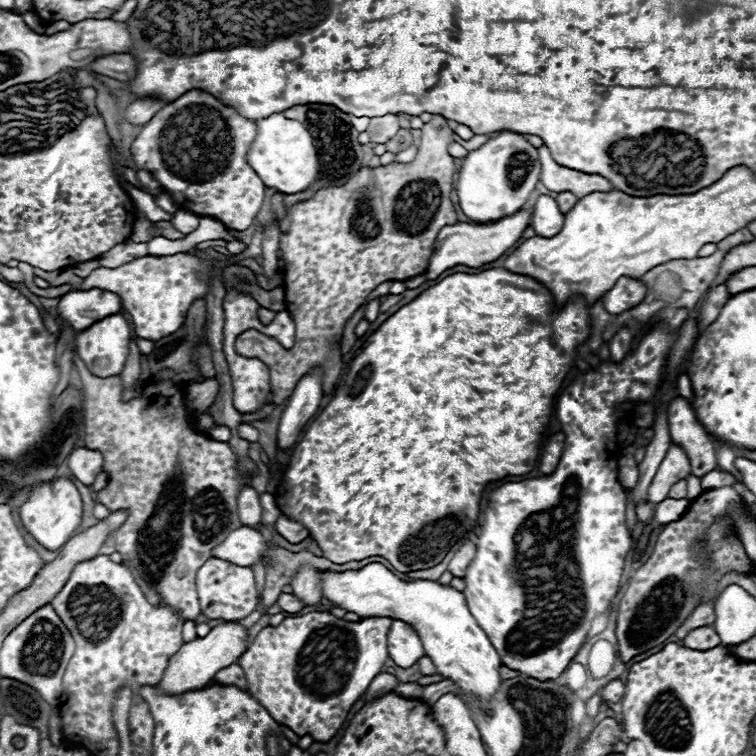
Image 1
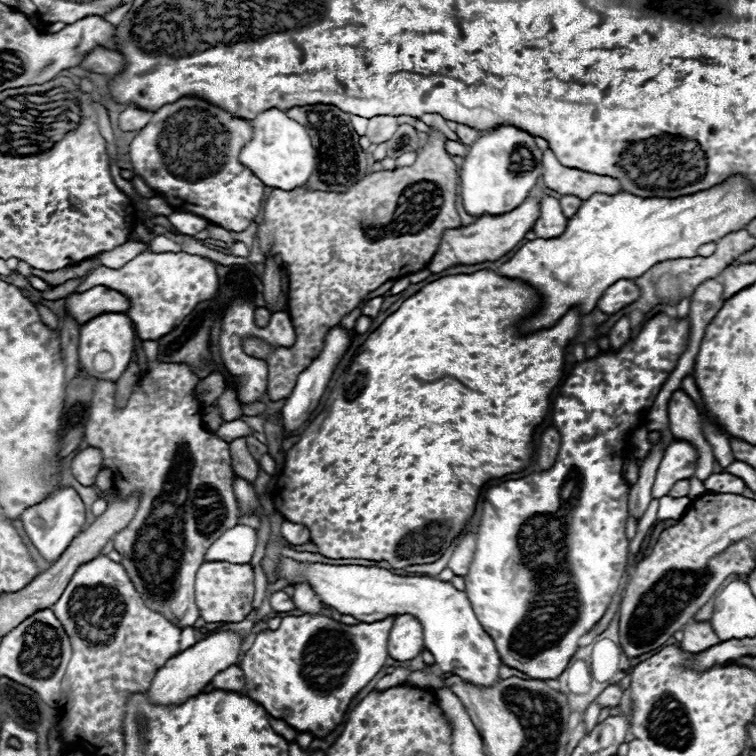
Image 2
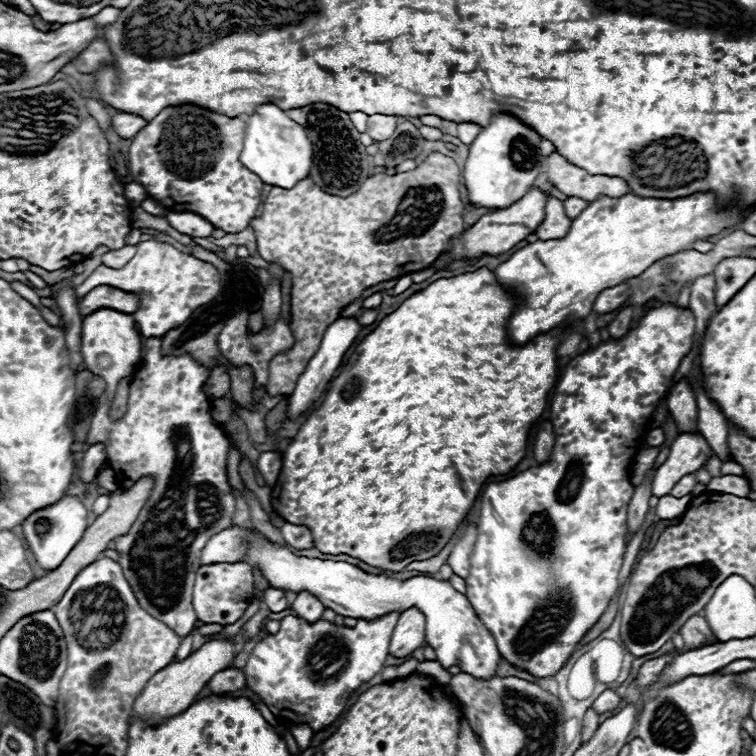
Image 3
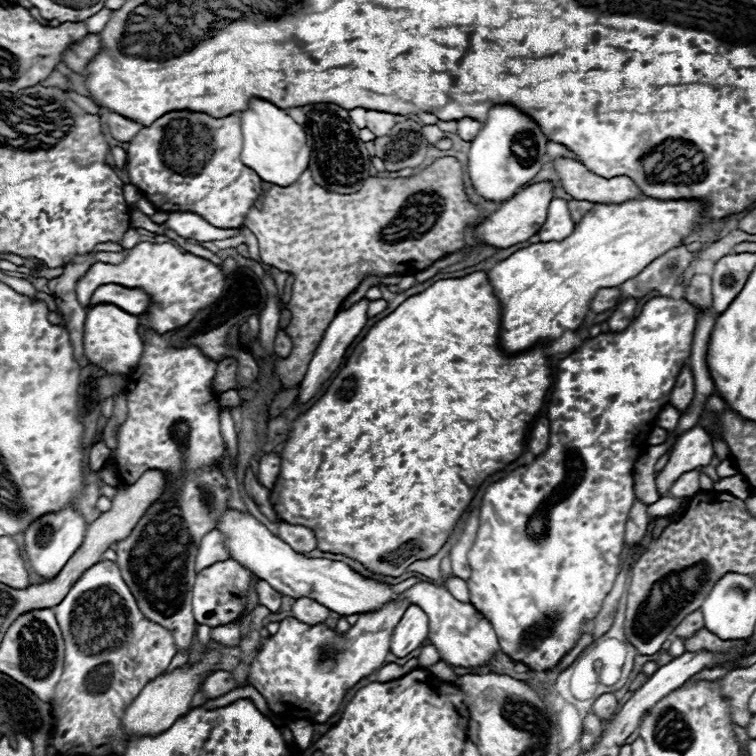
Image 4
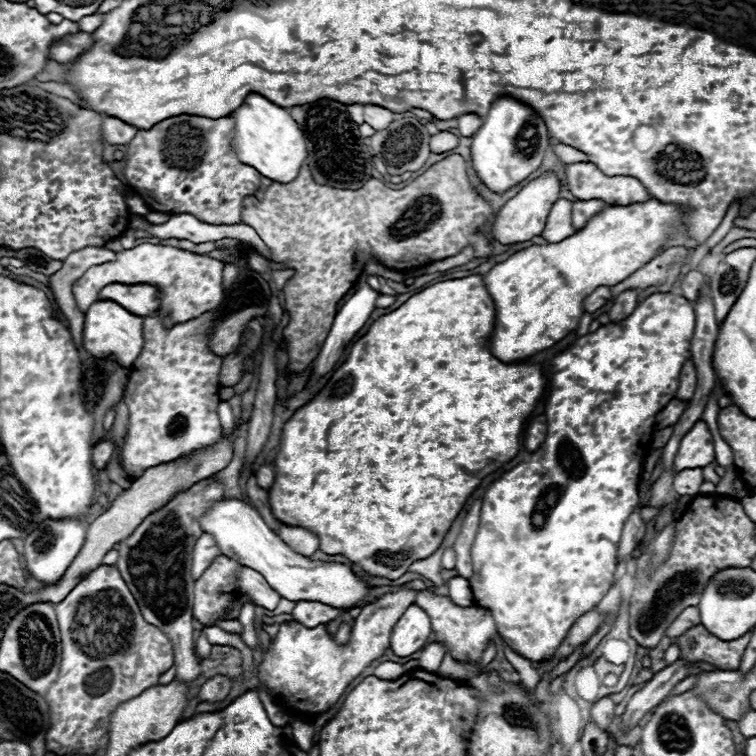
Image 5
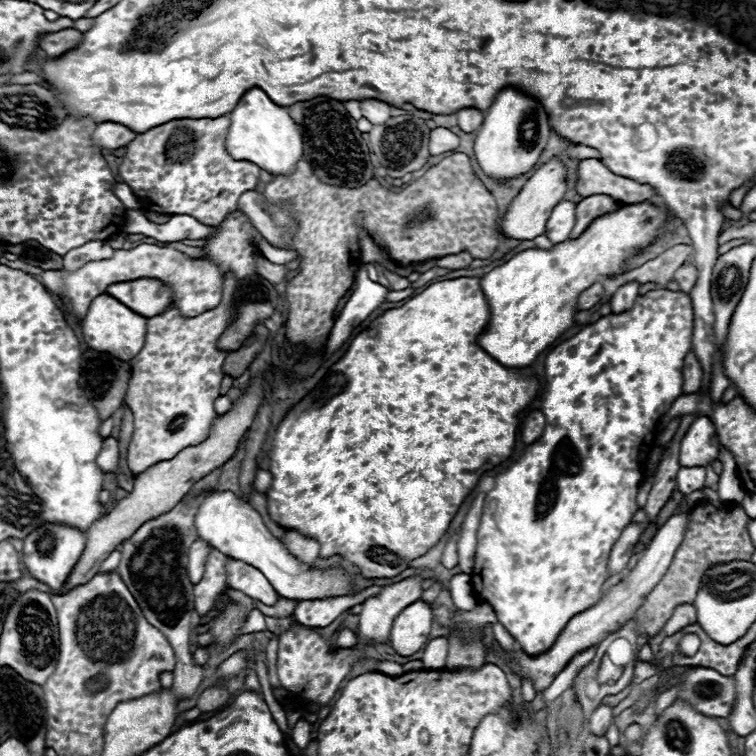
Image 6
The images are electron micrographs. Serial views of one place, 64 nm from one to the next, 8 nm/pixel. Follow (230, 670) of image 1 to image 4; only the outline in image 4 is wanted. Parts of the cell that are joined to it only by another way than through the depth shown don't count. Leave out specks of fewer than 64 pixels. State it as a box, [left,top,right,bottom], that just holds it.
[202,670,236,698]

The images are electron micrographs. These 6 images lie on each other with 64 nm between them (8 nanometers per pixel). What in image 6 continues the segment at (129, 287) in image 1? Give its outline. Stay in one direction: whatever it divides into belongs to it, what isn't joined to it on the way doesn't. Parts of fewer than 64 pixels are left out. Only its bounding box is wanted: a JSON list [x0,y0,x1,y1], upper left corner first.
[40,244,222,318]

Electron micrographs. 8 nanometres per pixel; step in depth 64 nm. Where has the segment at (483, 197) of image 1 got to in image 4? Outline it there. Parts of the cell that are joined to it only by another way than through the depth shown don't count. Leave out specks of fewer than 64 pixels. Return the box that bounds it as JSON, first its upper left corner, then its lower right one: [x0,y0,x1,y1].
[468,106,548,202]

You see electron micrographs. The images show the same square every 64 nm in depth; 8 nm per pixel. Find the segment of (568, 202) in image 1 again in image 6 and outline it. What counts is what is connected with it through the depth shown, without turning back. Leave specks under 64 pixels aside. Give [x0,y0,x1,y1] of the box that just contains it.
[570,196,624,238]

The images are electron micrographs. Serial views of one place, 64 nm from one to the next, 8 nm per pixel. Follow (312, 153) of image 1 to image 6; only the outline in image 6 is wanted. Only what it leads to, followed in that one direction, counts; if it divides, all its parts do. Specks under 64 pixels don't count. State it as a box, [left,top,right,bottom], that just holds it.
[226,88,302,176]

